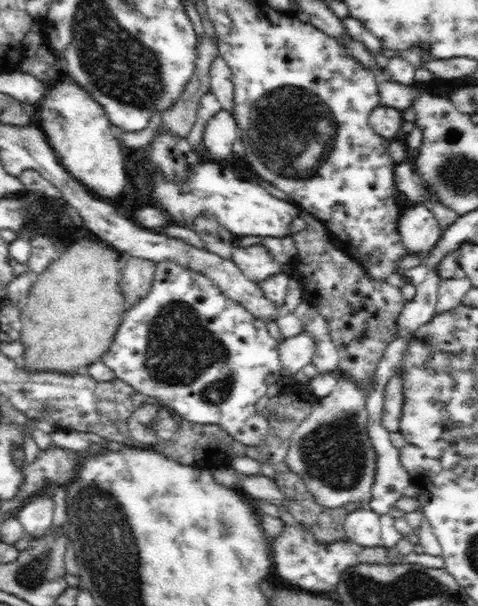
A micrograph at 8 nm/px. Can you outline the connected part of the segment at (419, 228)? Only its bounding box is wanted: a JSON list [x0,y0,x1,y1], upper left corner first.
[398,203,443,255]

